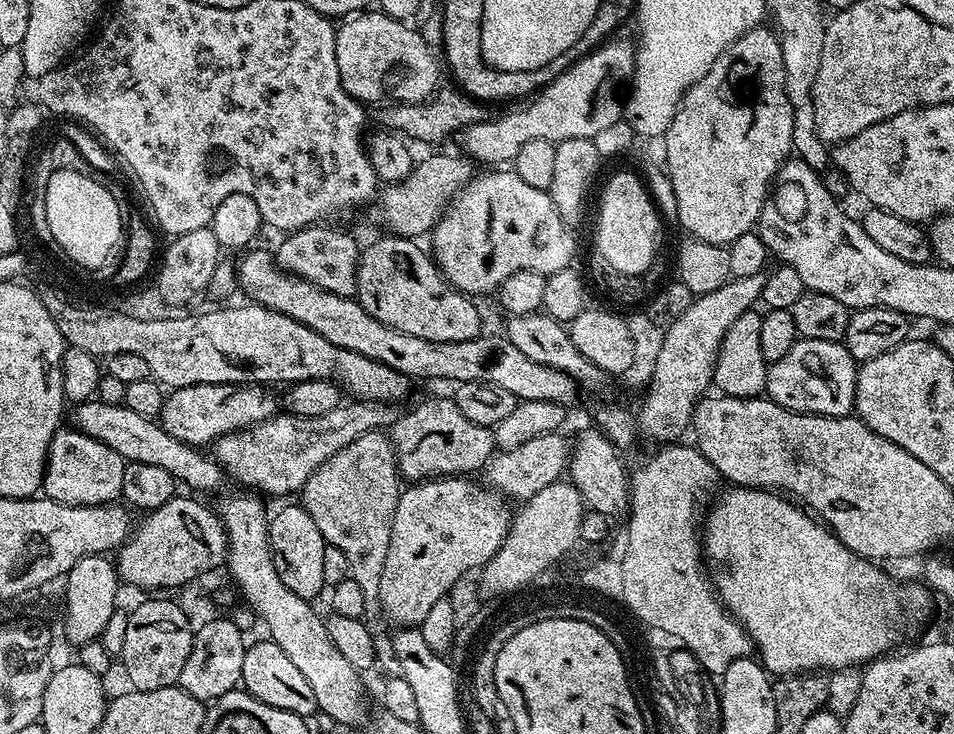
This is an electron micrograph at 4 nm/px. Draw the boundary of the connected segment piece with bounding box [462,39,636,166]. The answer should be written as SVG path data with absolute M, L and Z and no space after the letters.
M615 40L600 44L577 64L571 64L566 71L558 74L558 78L551 80L535 98L525 103L529 104L524 112L512 112L494 120L485 118L464 129L463 155L478 164L488 164L484 166L508 166L518 150L522 150L522 145L534 138L553 142L570 138L590 140L608 126L620 122L624 115L626 85L636 68L636 49L631 43Z

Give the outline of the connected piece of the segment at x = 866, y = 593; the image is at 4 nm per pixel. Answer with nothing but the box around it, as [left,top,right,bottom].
[702,486,934,677]

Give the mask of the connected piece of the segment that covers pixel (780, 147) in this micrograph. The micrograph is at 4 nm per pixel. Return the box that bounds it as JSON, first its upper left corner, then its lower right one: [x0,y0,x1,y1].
[662,26,794,245]

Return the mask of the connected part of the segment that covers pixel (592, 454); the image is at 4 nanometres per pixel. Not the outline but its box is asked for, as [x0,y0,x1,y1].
[566,426,630,518]

